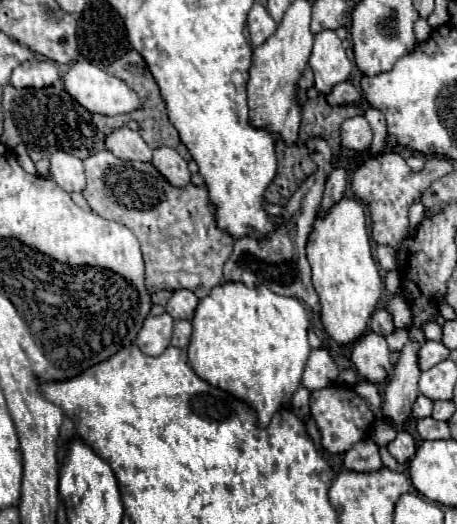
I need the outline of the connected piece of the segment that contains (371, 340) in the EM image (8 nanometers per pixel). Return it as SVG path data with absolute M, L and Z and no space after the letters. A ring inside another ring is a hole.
M367 332L351 344L351 362L369 382L385 382L391 370L389 348L383 336Z

